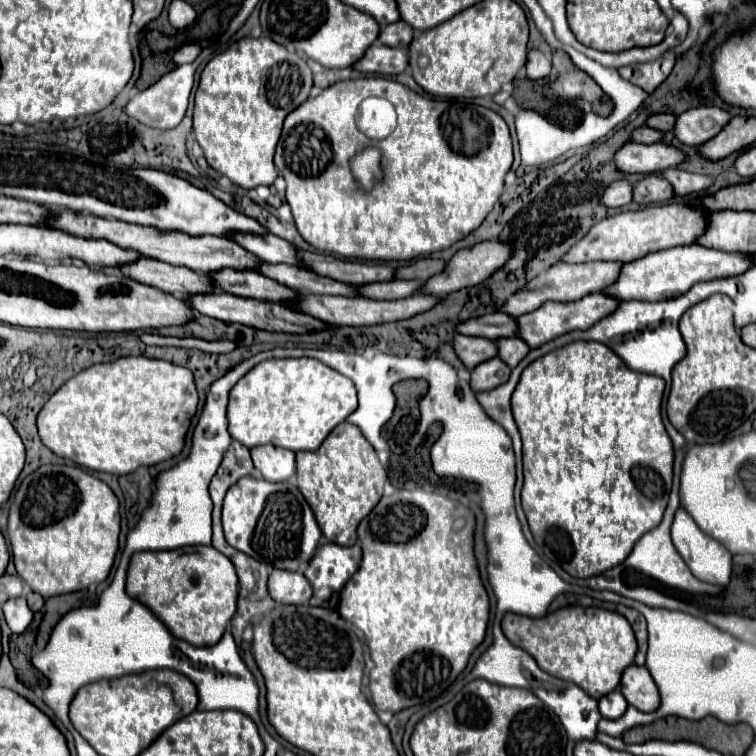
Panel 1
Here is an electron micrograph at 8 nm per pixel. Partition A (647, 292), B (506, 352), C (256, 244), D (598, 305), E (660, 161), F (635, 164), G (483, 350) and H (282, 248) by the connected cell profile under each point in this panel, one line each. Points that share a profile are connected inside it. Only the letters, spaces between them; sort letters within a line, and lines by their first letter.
A
B
C H
D
E F
G

